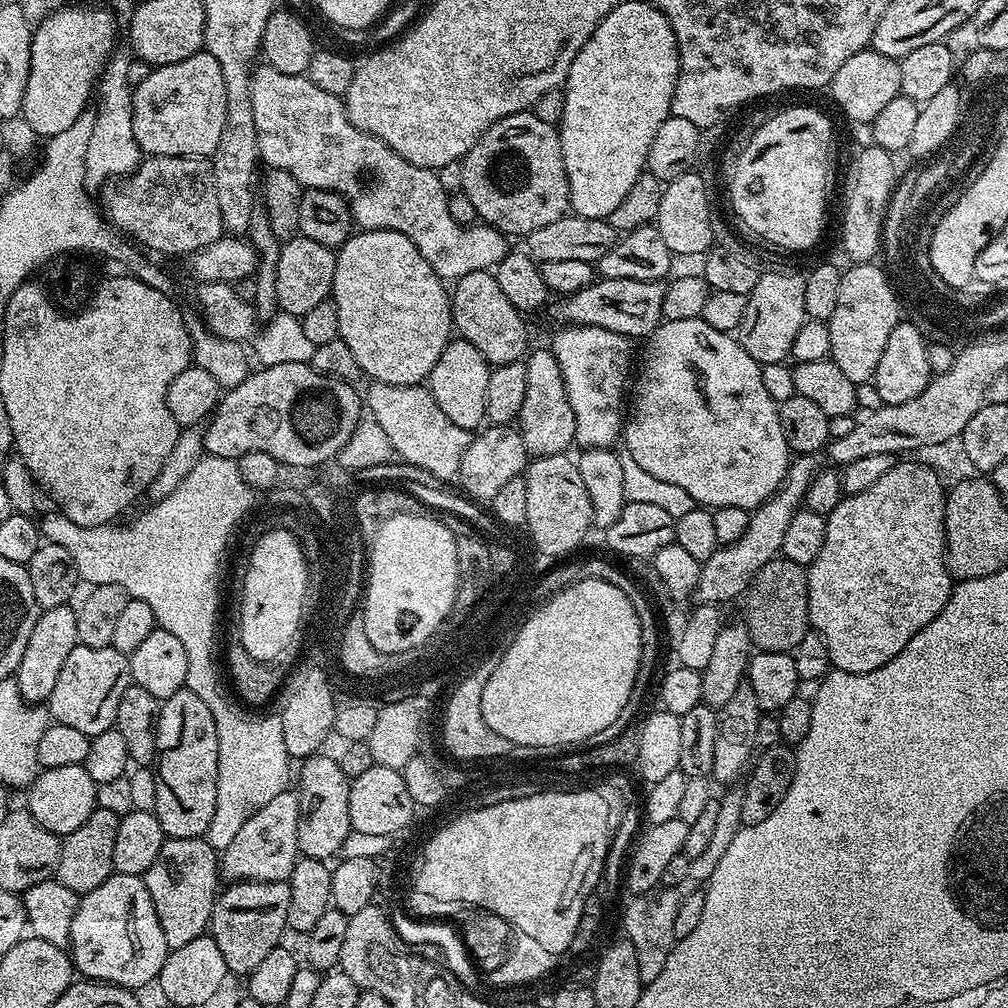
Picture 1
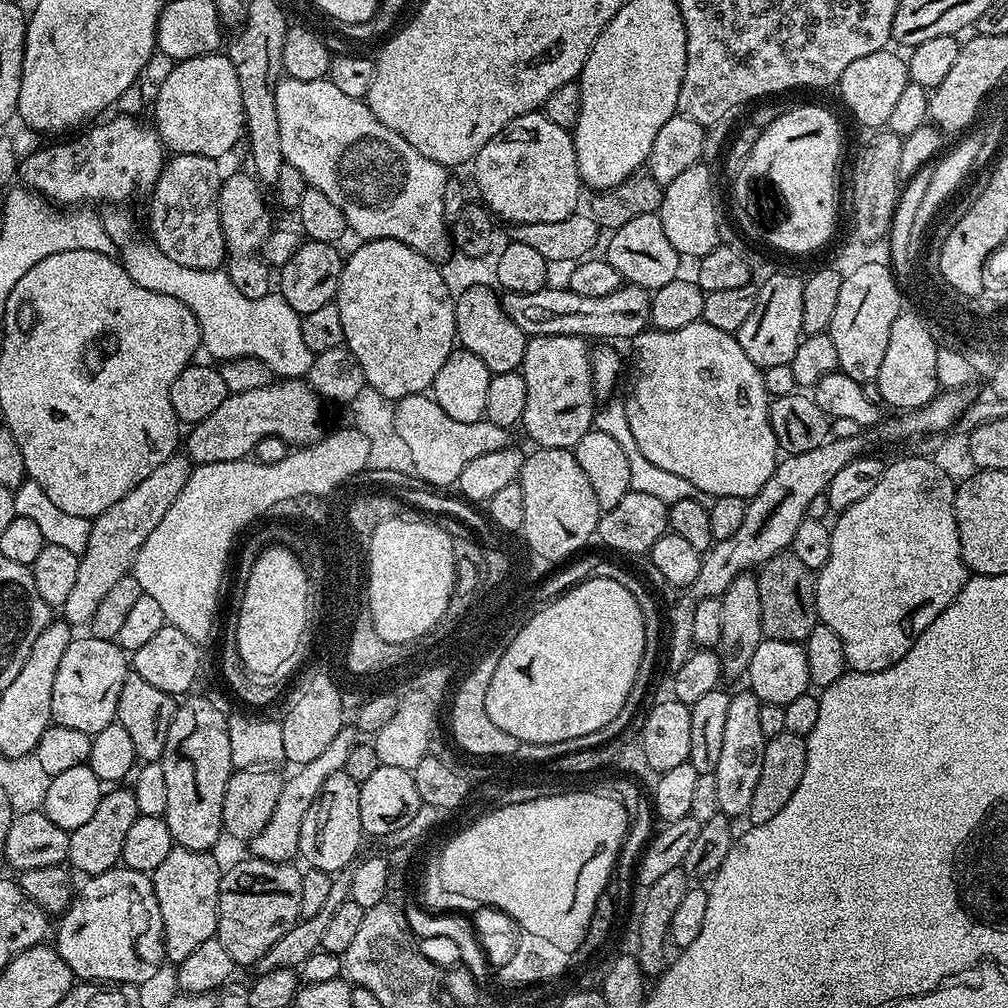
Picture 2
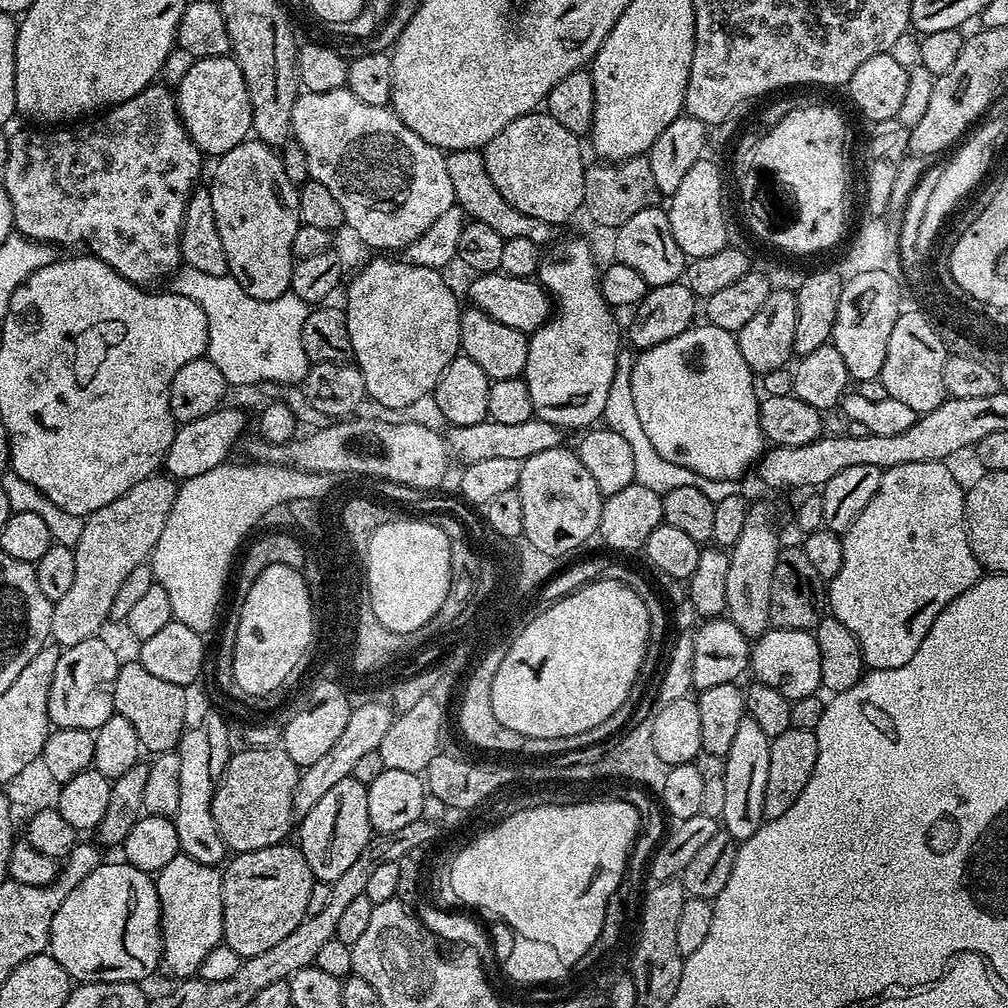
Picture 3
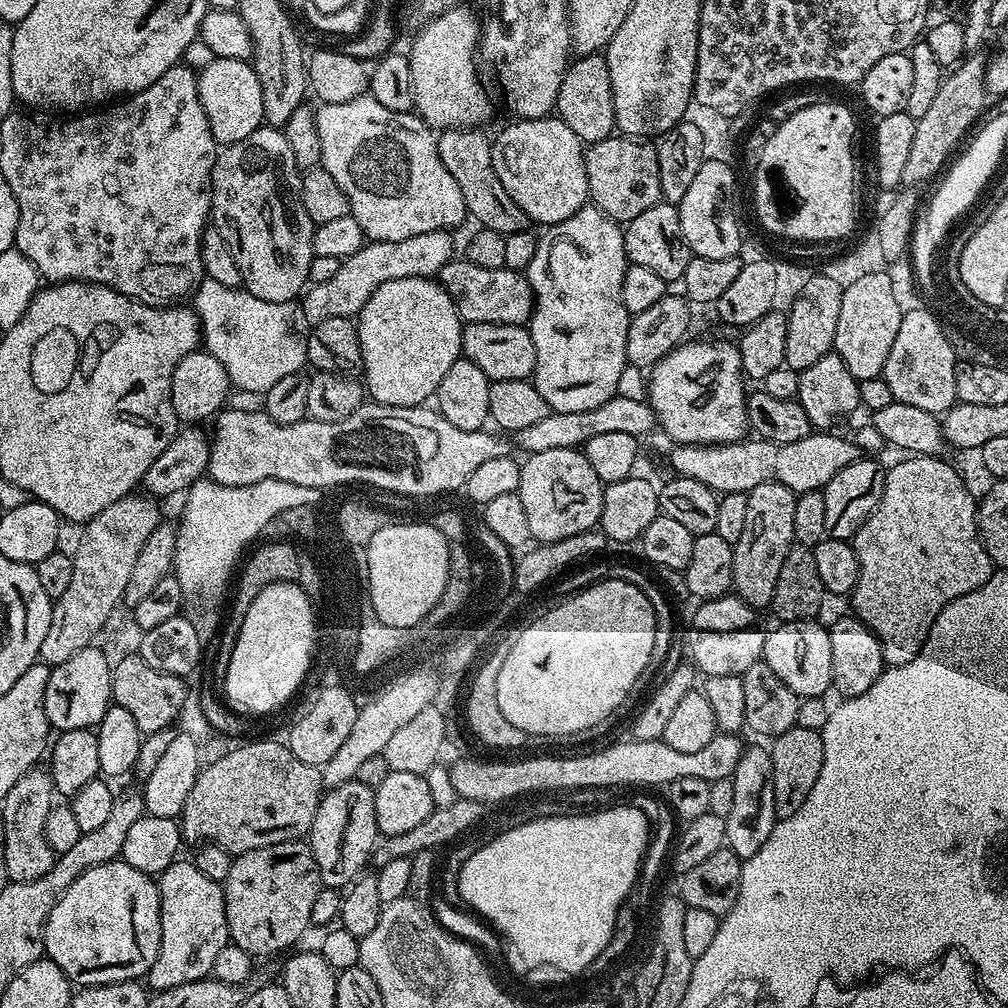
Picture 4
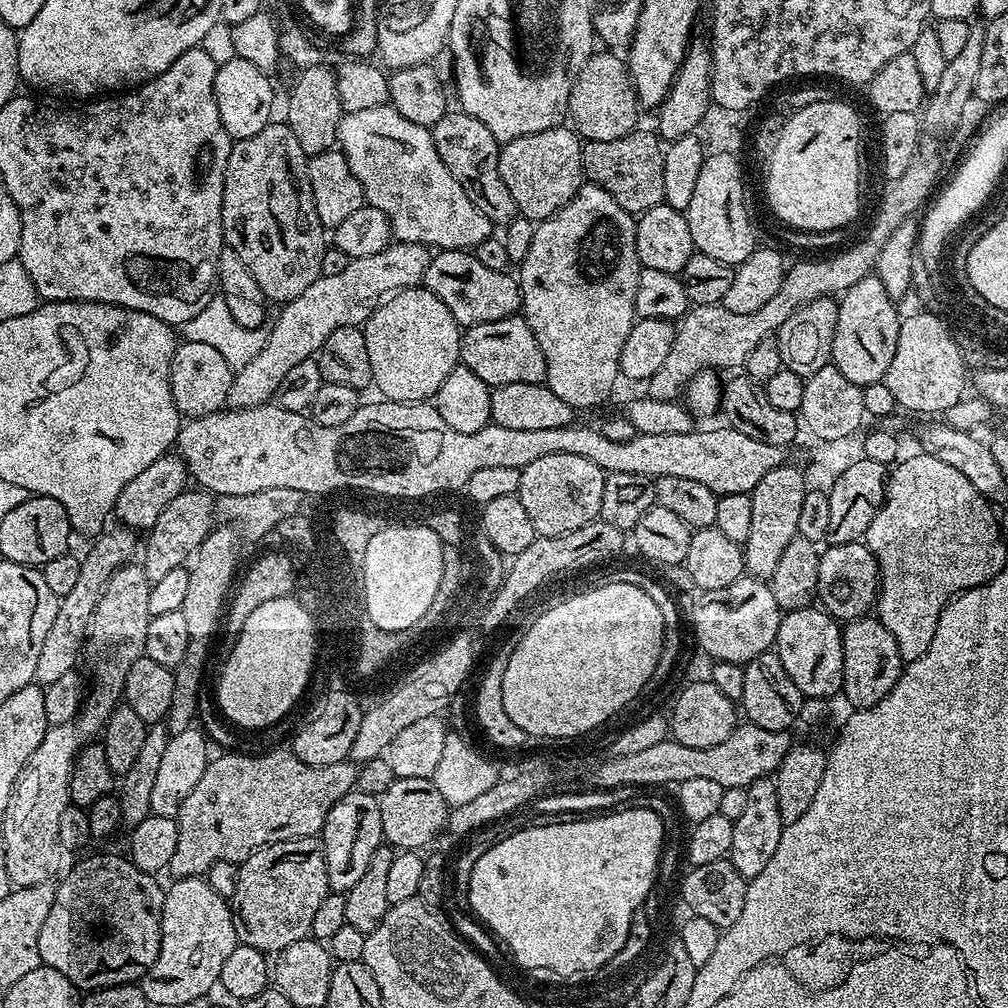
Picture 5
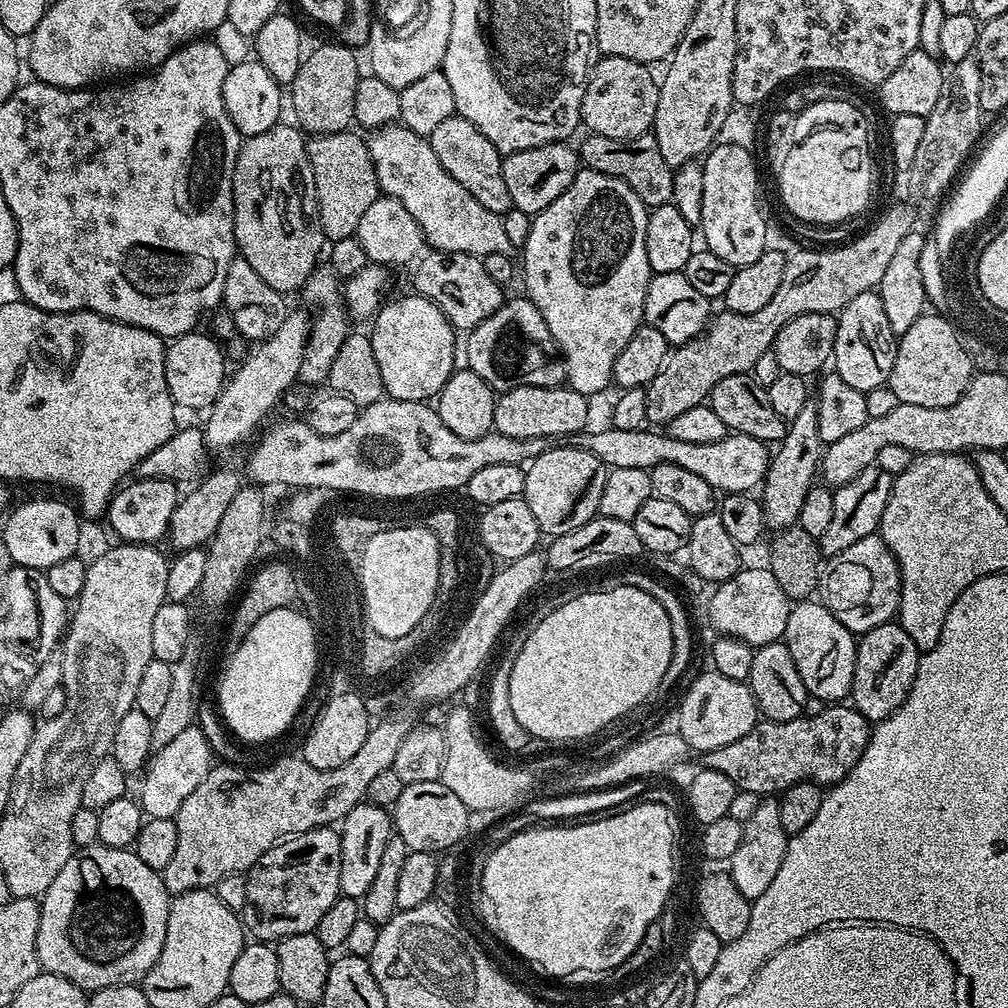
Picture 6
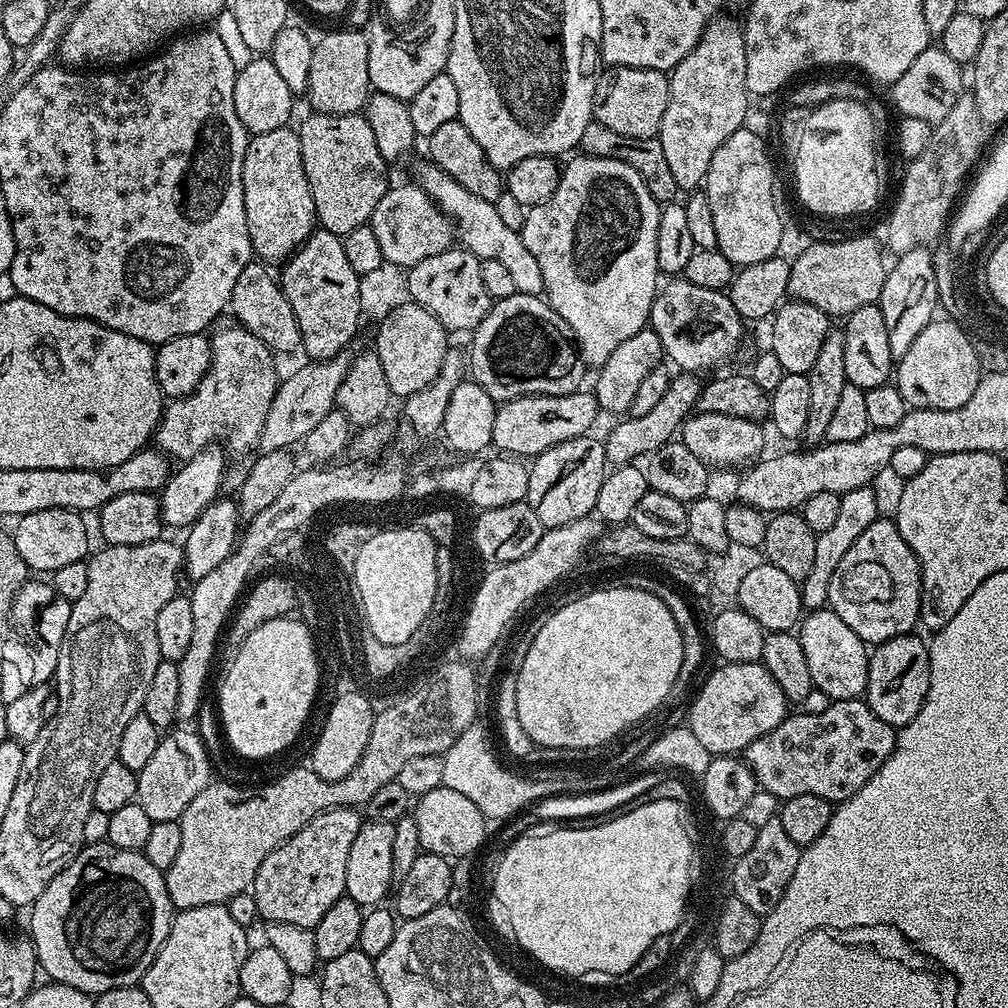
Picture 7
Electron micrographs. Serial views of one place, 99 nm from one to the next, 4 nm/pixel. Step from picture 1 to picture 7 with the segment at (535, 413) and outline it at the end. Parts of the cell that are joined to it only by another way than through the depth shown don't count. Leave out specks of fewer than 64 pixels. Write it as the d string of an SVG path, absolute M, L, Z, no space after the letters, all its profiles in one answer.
M583 154L573 155L572 158L573 160L568 165L566 163L563 165L560 181L554 194L550 194L550 198L546 198L546 202L536 204L528 209L524 229L519 234L524 240L526 250L530 250L530 254L534 254L534 259L538 261L538 270L542 274L544 283L543 295L546 297L548 305L564 319L566 326L570 326L572 338L580 350L581 360L589 369L599 370L606 362L606 358L610 358L610 354L614 354L614 350L618 350L618 346L622 346L622 342L626 342L626 338L638 334L638 330L649 327L652 303L658 291L656 279L661 279L662 276L658 266L658 222L662 204L661 201L652 197L642 174L638 174L638 170L634 170L634 166L626 166L626 162L618 162L614 158L594 158Z

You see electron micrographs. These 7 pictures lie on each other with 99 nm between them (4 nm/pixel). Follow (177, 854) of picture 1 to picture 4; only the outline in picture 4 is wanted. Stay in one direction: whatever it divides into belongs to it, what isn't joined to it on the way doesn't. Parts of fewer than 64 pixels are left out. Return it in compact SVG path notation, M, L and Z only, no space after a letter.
M177 858L158 876L160 952L154 958L154 966L150 966L146 977L147 987L153 993L205 979L211 973L214 958L218 958L222 946L230 943L221 881L206 878L196 863L184 859Z

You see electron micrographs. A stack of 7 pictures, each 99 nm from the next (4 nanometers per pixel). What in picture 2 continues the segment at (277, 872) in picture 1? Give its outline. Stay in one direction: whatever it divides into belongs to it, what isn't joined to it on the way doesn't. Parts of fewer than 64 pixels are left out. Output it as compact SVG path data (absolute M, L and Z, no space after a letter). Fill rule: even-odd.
M346 726L338 735L334 742L330 742L325 752L314 762L306 762L295 769L296 772L291 777L285 779L282 786L282 794L278 794L278 806L274 806L272 820L266 822L266 826L250 842L252 848L251 855L257 860L269 860L270 862L292 862L297 859L302 848L304 836L304 819L309 819L310 813L316 807L316 801L320 799L320 791L330 778L330 774L344 771L344 763L350 755L350 750L358 742L358 732L355 727ZM304 836L304 837L303 837ZM301 839L301 840L300 840ZM296 856L296 857L295 857Z

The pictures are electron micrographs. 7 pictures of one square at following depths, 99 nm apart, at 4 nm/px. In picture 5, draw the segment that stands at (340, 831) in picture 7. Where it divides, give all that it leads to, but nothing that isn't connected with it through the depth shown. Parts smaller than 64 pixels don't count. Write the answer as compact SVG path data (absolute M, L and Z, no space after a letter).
M320 836L283 840L258 848L243 860L239 869L238 890L230 898L238 921L239 943L275 954L311 933L314 914L322 906L322 898L330 894L324 842Z

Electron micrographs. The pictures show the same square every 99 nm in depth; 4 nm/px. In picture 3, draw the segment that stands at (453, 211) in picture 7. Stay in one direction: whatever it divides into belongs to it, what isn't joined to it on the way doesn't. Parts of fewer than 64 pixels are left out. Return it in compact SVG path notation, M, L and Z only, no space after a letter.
M347 86L325 92L301 91L294 102L291 135L294 137L295 144L302 146L302 150L306 154L309 177L322 182L322 186L326 186L326 190L330 190L330 194L334 194L338 206L342 206L344 211L345 225L349 229L352 227L353 234L368 248L380 248L376 250L388 250L384 248L407 249L410 242L414 242L419 236L426 234L426 230L430 230L430 222L436 221L445 210L450 210L450 206L456 203L454 186L450 183L450 174L446 174L445 153L441 149L430 146L422 138L418 138L418 134L414 134L414 130L410 130L410 126L403 124L391 107L370 106L366 102L362 102L362 98L354 98L354 94Z

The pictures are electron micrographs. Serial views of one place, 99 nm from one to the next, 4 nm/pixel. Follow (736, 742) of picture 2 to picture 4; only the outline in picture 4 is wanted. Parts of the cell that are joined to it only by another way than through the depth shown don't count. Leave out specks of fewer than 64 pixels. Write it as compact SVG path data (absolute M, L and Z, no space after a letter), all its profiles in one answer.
M745 747L738 760L737 768L730 778L734 782L734 803L730 813L724 819L725 845L734 850L741 861L745 861L758 852L778 821L774 810L774 766L771 751L767 747Z

